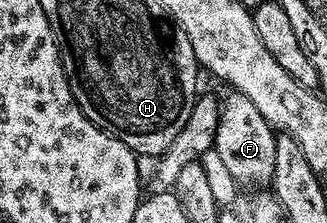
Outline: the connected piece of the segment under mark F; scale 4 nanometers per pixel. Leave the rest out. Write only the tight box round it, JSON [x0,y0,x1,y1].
[213,92,277,187]

